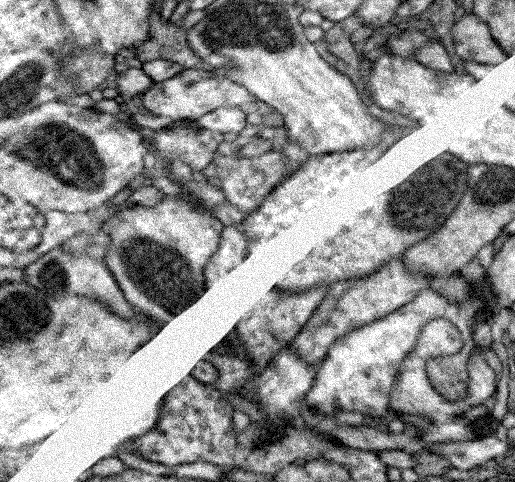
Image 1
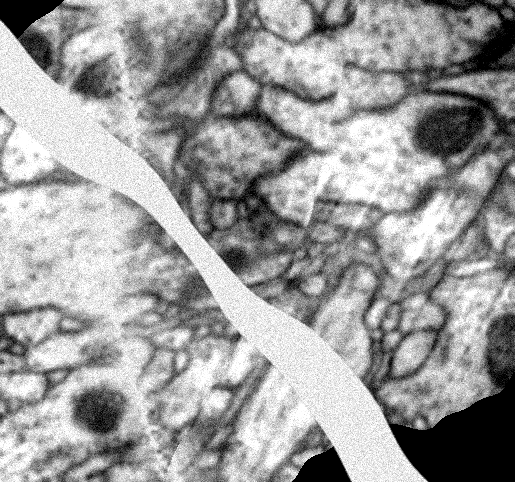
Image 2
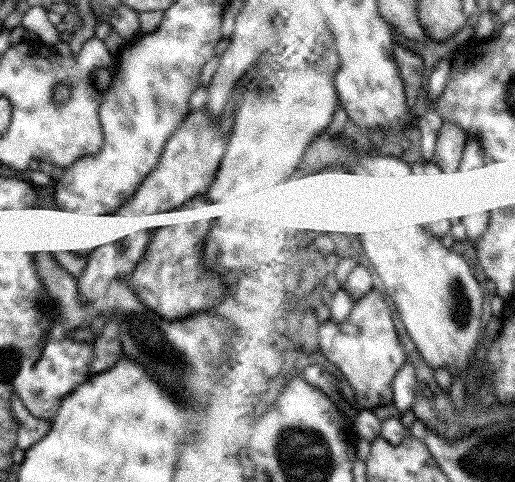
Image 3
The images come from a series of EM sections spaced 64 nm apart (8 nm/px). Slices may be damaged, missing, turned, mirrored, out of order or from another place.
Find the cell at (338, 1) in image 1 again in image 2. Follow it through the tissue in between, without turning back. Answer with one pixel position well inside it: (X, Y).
(418, 313)

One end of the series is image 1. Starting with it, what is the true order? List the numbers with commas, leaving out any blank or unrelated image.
1, 3, 2

